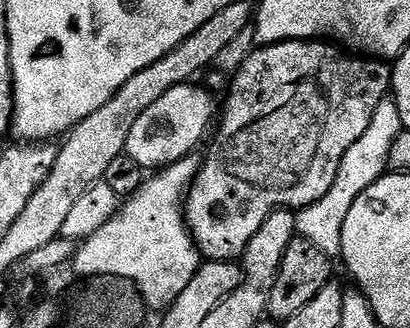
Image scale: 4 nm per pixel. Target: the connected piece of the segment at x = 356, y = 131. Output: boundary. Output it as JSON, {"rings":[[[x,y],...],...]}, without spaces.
{"rings":[[[288,39],[282,43],[261,45],[256,49],[258,51],[251,52],[242,61],[241,68],[234,73],[233,79],[231,75],[231,82],[228,84],[227,94],[224,96],[224,98],[226,97],[225,112],[222,115],[220,112],[219,115],[221,128],[218,129],[217,136],[214,137],[213,144],[209,147],[209,152],[204,152],[201,167],[197,170],[197,175],[190,183],[183,200],[185,222],[189,224],[189,234],[192,235],[193,242],[197,244],[198,251],[209,261],[215,259],[240,260],[245,254],[251,237],[255,237],[255,233],[259,233],[259,225],[263,225],[263,221],[267,221],[270,213],[278,209],[309,207],[315,201],[319,201],[319,197],[323,197],[327,193],[327,189],[331,189],[331,185],[335,185],[335,177],[339,173],[339,165],[343,161],[347,149],[351,149],[351,145],[355,145],[355,141],[359,141],[359,137],[363,137],[363,133],[367,133],[367,125],[371,125],[371,117],[375,117],[375,109],[379,109],[379,101],[386,99],[391,91],[391,67],[388,62],[350,53],[329,41]]]}

